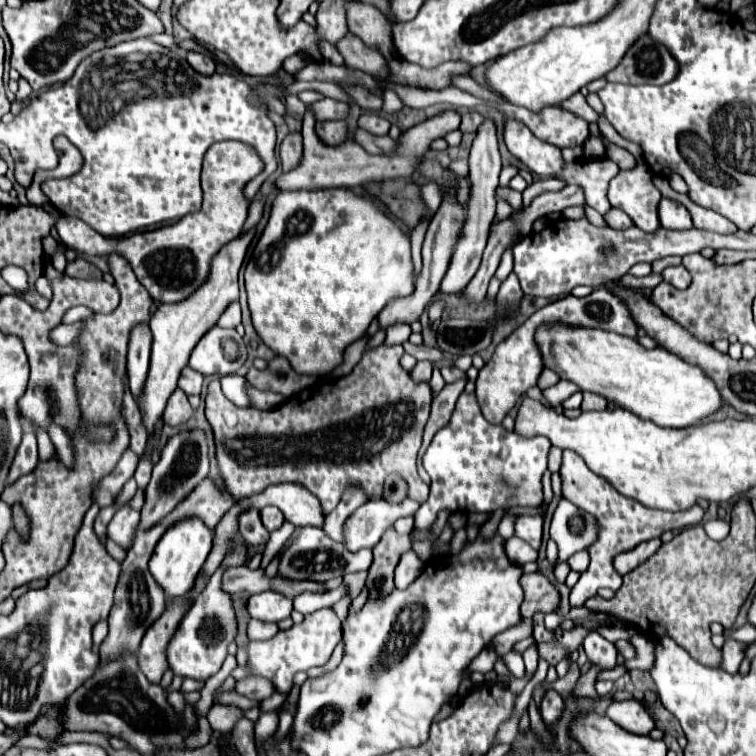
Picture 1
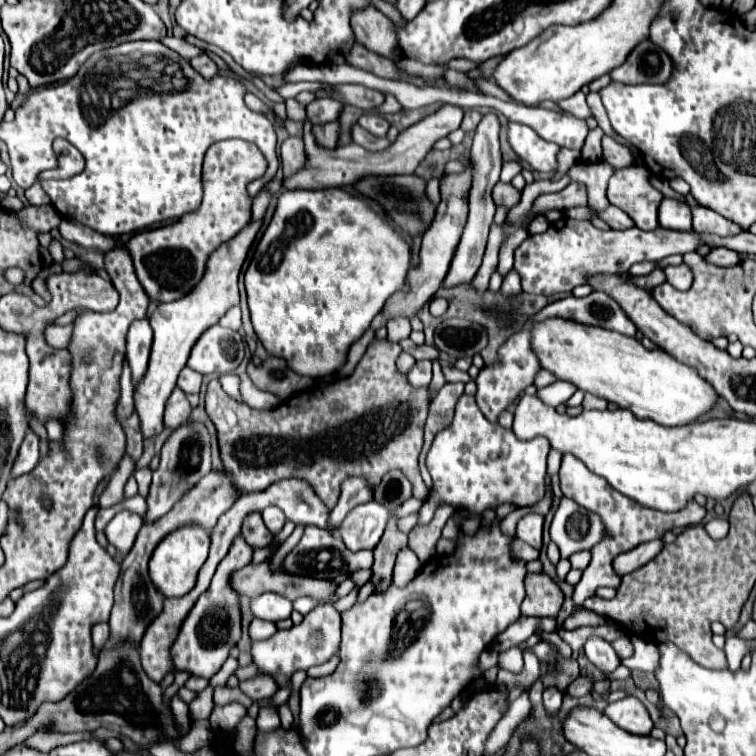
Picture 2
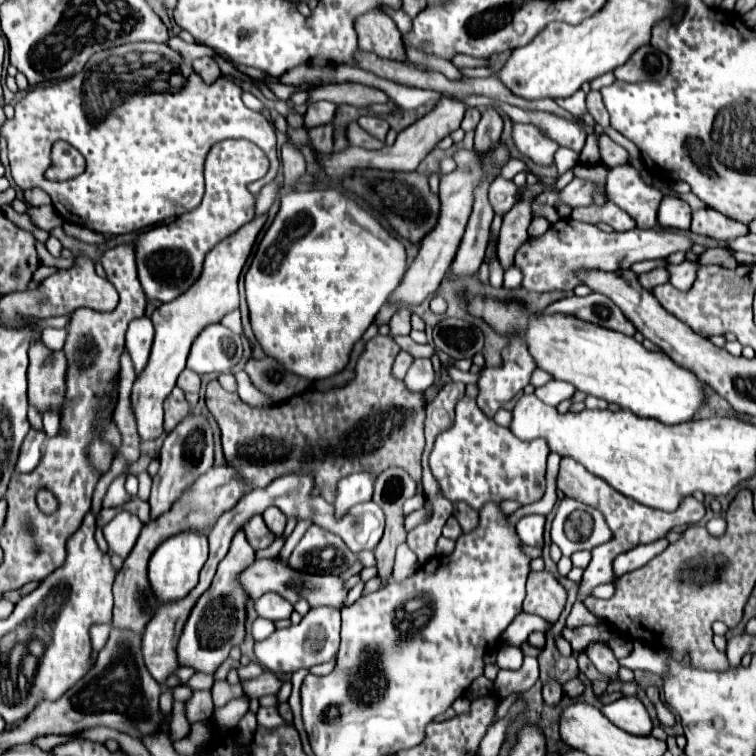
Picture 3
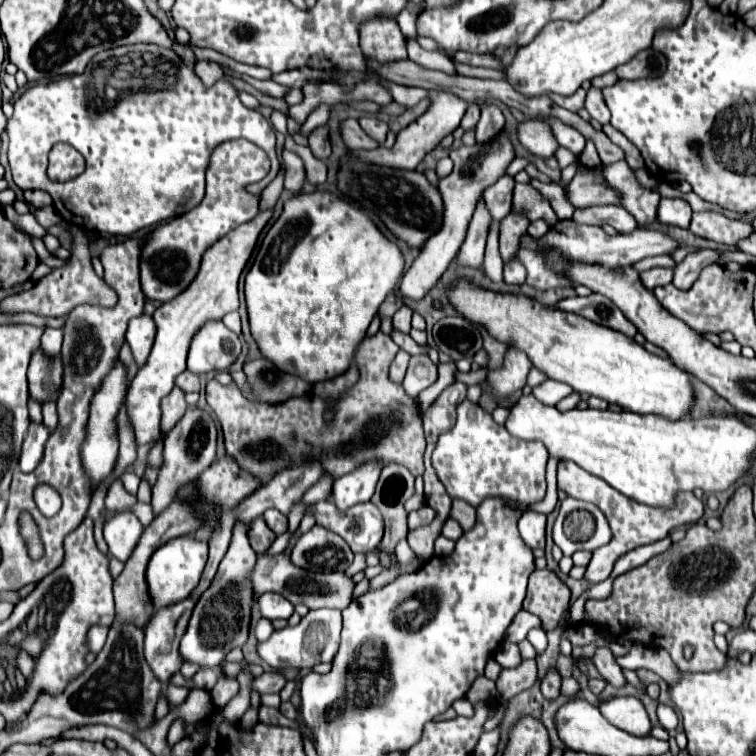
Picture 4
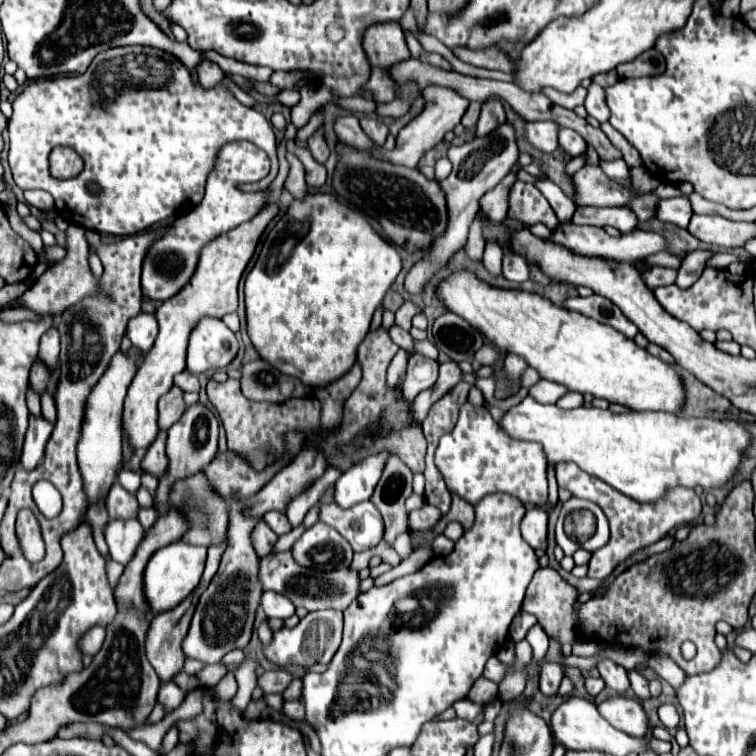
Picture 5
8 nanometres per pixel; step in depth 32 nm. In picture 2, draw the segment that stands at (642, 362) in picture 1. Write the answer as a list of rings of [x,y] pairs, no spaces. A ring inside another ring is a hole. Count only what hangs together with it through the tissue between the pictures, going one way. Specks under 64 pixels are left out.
[[[544,320],[532,328],[532,348],[540,354],[540,366],[556,374],[558,380],[572,382],[578,390],[606,398],[660,426],[692,424],[718,402],[714,386],[696,368],[672,360],[660,348],[646,350],[636,338],[612,330],[572,324],[570,320]]]

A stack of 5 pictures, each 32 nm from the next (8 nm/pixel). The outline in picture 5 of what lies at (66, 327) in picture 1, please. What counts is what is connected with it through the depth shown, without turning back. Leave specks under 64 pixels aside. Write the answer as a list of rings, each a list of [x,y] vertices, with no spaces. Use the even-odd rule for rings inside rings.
[[[50,328],[42,340],[40,340],[40,358],[48,364],[56,364],[58,362],[58,354],[60,354],[60,334],[56,328]]]

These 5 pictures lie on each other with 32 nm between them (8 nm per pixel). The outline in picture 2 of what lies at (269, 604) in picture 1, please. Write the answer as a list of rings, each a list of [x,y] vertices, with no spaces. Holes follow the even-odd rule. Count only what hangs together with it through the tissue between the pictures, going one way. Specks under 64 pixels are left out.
[[[264,592],[258,598],[252,598],[250,608],[254,618],[268,620],[268,622],[278,622],[284,618],[290,618],[292,614],[292,602],[274,592]]]

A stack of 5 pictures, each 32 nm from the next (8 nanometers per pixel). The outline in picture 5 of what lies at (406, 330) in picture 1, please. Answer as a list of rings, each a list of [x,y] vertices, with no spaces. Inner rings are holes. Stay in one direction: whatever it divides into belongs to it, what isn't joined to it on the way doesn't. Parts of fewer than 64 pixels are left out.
[[[404,302],[400,308],[398,308],[398,312],[396,312],[396,326],[400,326],[402,330],[410,330],[410,320],[412,320],[412,316],[418,312],[418,306],[416,304],[412,304],[412,302]]]

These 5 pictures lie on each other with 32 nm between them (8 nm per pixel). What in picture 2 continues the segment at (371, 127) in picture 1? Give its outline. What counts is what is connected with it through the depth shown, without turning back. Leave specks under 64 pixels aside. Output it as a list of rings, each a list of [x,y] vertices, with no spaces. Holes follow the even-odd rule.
[[[376,112],[362,114],[360,120],[358,120],[358,124],[360,124],[364,130],[368,130],[370,134],[374,134],[374,136],[386,136],[386,132],[388,132],[388,128],[390,128],[388,120],[384,120],[384,118],[382,118],[380,114],[376,114]]]

